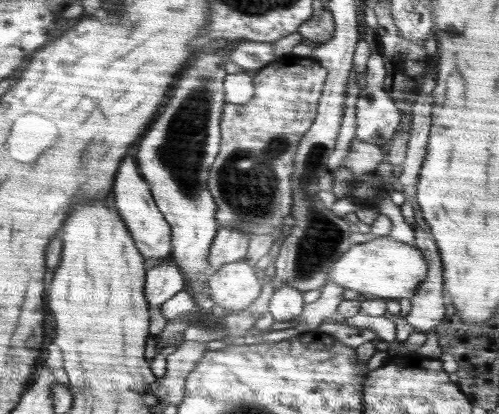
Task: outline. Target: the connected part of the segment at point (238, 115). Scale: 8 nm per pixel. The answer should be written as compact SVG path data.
M312 56L299 57L295 64L283 64L279 60L255 74L255 94L243 108L224 104L219 152L209 168L207 180L207 188L217 204L218 226L227 225L249 236L279 230L276 248L289 224L293 198L291 175L298 144L315 120L328 75L328 70Z

